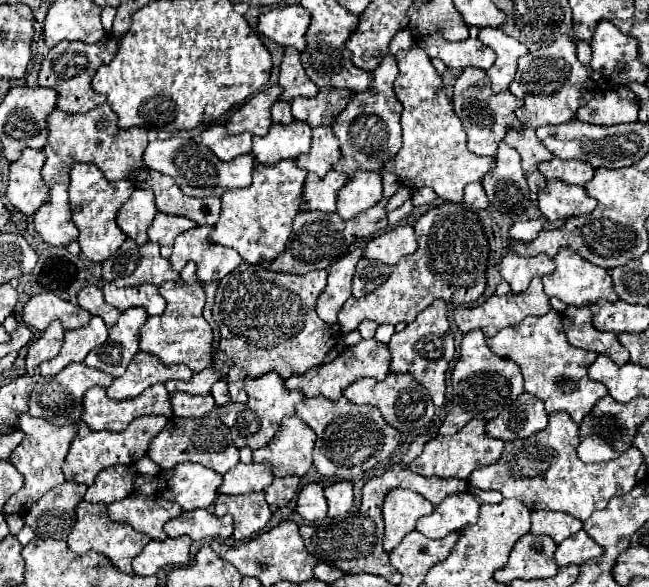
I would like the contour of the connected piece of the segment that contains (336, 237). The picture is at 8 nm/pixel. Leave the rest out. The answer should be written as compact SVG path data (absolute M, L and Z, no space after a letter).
M382 171L382 185L384 185L382 201L350 221L344 221L338 213L300 211L294 219L294 229L292 229L292 235L288 237L286 249L270 263L270 269L282 271L282 273L296 273L296 275L306 275L316 269L328 269L336 259L340 259L340 255L344 255L348 251L348 247L356 239L364 239L364 237L370 237L378 231L384 231L388 227L386 205L388 205L388 199L400 189L400 183L398 183L396 175Z

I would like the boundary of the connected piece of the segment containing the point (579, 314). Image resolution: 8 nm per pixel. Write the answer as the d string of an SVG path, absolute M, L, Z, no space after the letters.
M568 307L562 315L564 331L570 345L594 351L598 355L608 355L616 365L628 363L628 351L620 345L616 333L602 333L592 325L592 313L588 307Z

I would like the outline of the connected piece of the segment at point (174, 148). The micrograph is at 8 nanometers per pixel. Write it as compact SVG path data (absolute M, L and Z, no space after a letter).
M170 137L164 141L156 139L148 145L148 149L144 153L144 163L148 169L154 169L154 171L160 171L164 175L174 177L174 181L178 183L178 187L182 189L184 195L192 195L192 197L216 195L216 197L222 197L222 193L226 189L242 189L242 187L248 187L252 183L252 171L254 171L256 159L248 153L248 155L238 155L236 159L226 163L226 161L220 161L202 143L192 141L190 145L186 145L184 139Z

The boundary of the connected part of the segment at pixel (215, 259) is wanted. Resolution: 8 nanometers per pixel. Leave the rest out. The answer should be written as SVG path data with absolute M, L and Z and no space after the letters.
M194 227L192 231L178 235L170 257L174 271L180 271L188 261L194 261L200 283L212 283L220 281L242 263L238 251L210 243L208 237L210 227Z

